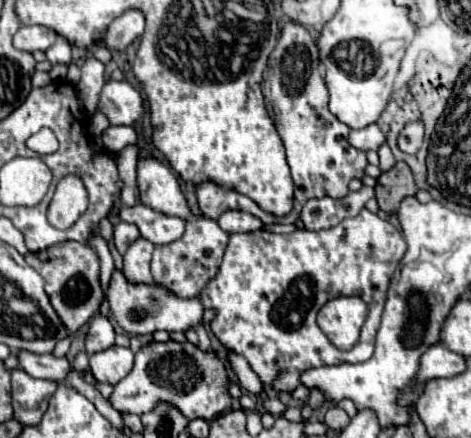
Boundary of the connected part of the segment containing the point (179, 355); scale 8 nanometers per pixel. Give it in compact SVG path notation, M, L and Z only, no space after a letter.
M148 342L136 352L132 372L114 386L110 404L120 412L140 416L156 408L158 402L168 402L188 420L202 418L210 422L234 406L234 398L228 388L230 378L226 366L214 350L202 352L192 342Z

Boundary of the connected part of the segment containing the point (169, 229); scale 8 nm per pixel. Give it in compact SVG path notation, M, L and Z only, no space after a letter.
M138 202L132 208L122 208L120 218L124 222L136 224L140 234L150 240L156 246L162 244L170 244L174 240L178 240L184 234L184 220L174 218L174 216L166 216L162 212L156 212L148 206L144 206L142 202Z

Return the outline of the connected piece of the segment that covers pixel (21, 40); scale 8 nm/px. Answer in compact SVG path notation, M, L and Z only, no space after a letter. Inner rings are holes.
M20 26L14 36L14 46L26 52L48 50L56 42L56 38L58 34L46 26Z

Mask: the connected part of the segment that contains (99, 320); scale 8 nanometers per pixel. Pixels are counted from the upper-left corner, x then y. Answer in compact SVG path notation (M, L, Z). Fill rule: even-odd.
M96 314L90 322L90 330L86 334L86 354L96 354L100 350L106 350L114 344L114 328L108 318Z

